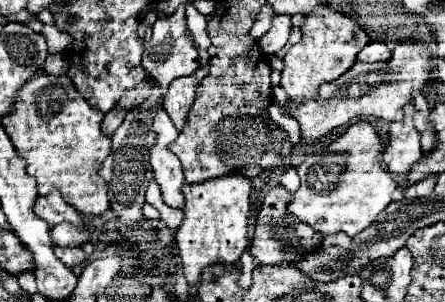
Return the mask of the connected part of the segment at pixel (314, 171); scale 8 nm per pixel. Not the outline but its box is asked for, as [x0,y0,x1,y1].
[286,121,396,237]

